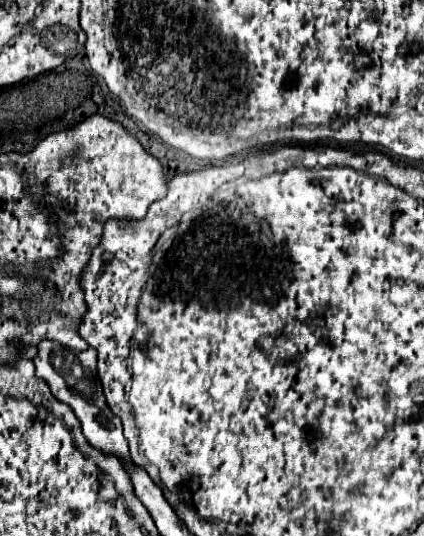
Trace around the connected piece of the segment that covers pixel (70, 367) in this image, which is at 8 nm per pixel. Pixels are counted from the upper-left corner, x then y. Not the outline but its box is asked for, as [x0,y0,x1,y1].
[33,339,129,459]

